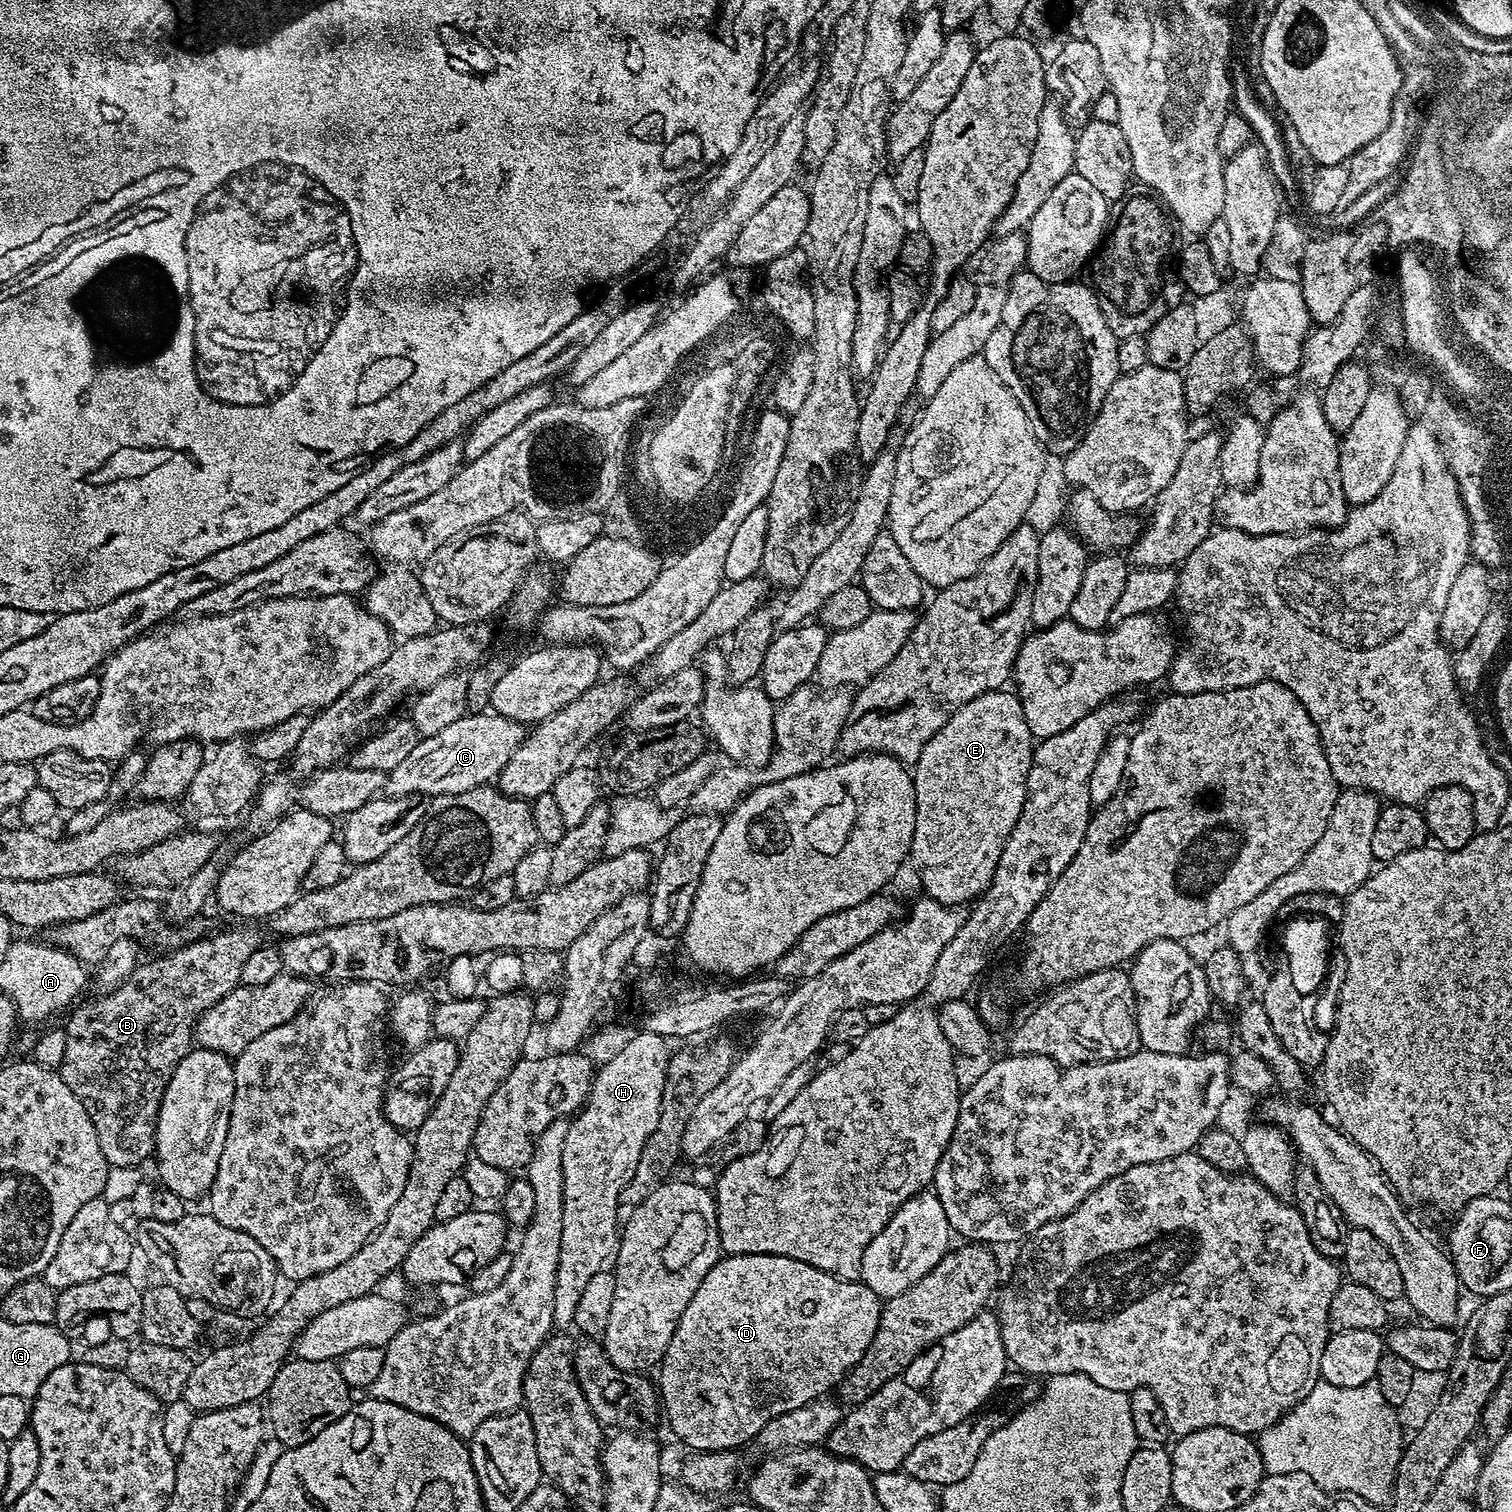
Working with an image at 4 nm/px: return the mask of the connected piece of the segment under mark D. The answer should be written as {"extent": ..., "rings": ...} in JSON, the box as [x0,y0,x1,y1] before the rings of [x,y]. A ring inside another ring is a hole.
{"extent":[658,1254,882,1452],"rings":[[[738,1254],[725,1255],[719,1259],[702,1284],[695,1290],[690,1304],[682,1311],[681,1320],[674,1330],[673,1338],[666,1347],[664,1357],[658,1365],[658,1400],[662,1412],[668,1415],[668,1424],[672,1432],[685,1444],[697,1452],[731,1452],[743,1449],[743,1444],[752,1444],[756,1435],[770,1422],[770,1418],[778,1418],[778,1414],[786,1414],[786,1410],[798,1410],[798,1406],[806,1406],[806,1402],[814,1402],[827,1397],[828,1392],[839,1385],[840,1380],[866,1354],[866,1346],[874,1342],[874,1330],[878,1330],[878,1318],[882,1300],[877,1297],[868,1285],[855,1280],[839,1280],[830,1272],[823,1272],[806,1262],[798,1262],[794,1258],[775,1256],[774,1254]]]}

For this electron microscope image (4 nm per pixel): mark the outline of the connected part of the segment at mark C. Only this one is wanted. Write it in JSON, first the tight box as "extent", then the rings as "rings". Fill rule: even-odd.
{"extent":[383,714,526,798],"rings":[[[465,714],[458,722],[446,726],[446,730],[438,730],[438,734],[425,736],[418,746],[414,746],[405,760],[394,770],[387,773],[383,791],[390,796],[422,796],[431,798],[446,794],[462,794],[462,790],[474,790],[487,785],[499,777],[500,772],[510,762],[510,758],[526,738],[525,725],[507,720],[495,714]]]}

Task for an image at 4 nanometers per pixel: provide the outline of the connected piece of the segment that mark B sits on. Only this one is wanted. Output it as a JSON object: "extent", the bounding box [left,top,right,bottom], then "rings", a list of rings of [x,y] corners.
{"extent":[58,927,262,1169],"rings":[[[240,927],[244,928],[213,931],[205,939],[165,951],[149,964],[137,963],[121,984],[100,994],[104,996],[77,1003],[71,1009],[72,1017],[63,1025],[66,1054],[58,1071],[66,1086],[86,1106],[86,1114],[90,1114],[90,1122],[98,1130],[98,1146],[102,1146],[102,1154],[113,1169],[132,1168],[155,1153],[156,1119],[164,1091],[160,1088],[160,1076],[152,1076],[152,1070],[168,1068],[168,1062],[176,1060],[176,1052],[188,1052],[184,1046],[194,1046],[193,1032],[203,1012],[241,985],[242,966],[254,950],[261,948],[262,940],[256,929],[259,927]]]}

